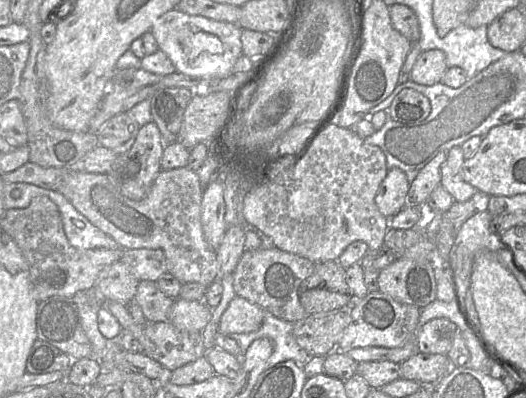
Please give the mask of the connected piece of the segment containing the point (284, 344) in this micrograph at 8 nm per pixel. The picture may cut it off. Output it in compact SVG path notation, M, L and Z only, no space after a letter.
M265 311L262 325L258 330L250 333L232 333L228 336L235 339L241 349L241 355L236 356L237 358L242 358L245 355L245 352L254 340L265 337L273 342L273 353L266 362L266 369L287 360L292 360L303 366L308 361L309 355L298 345L293 335L293 326L293 323L281 320L269 311Z

